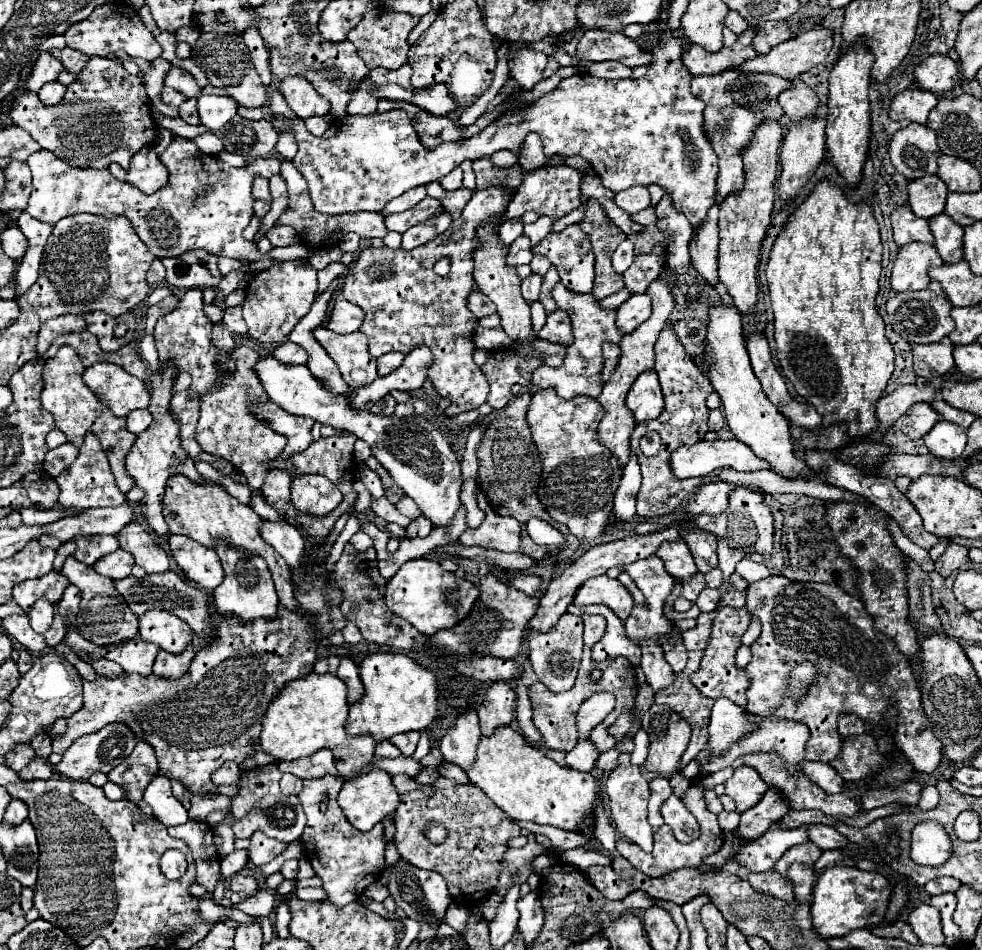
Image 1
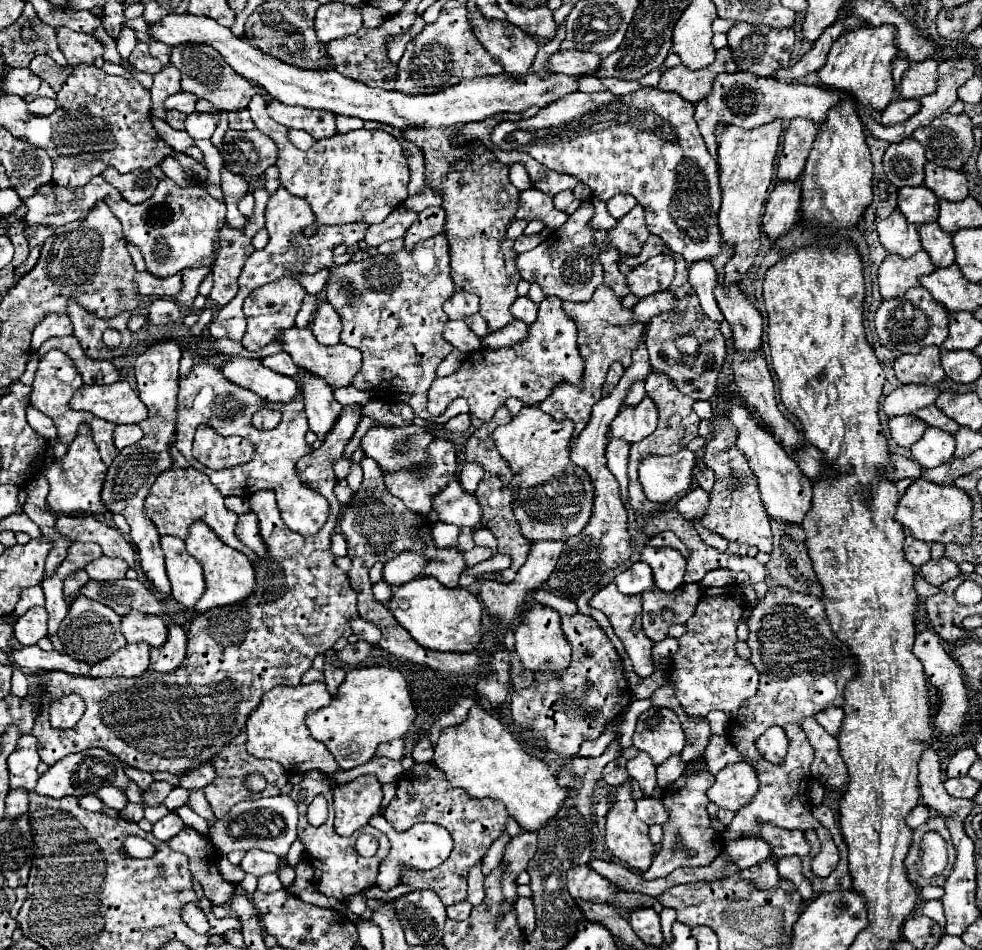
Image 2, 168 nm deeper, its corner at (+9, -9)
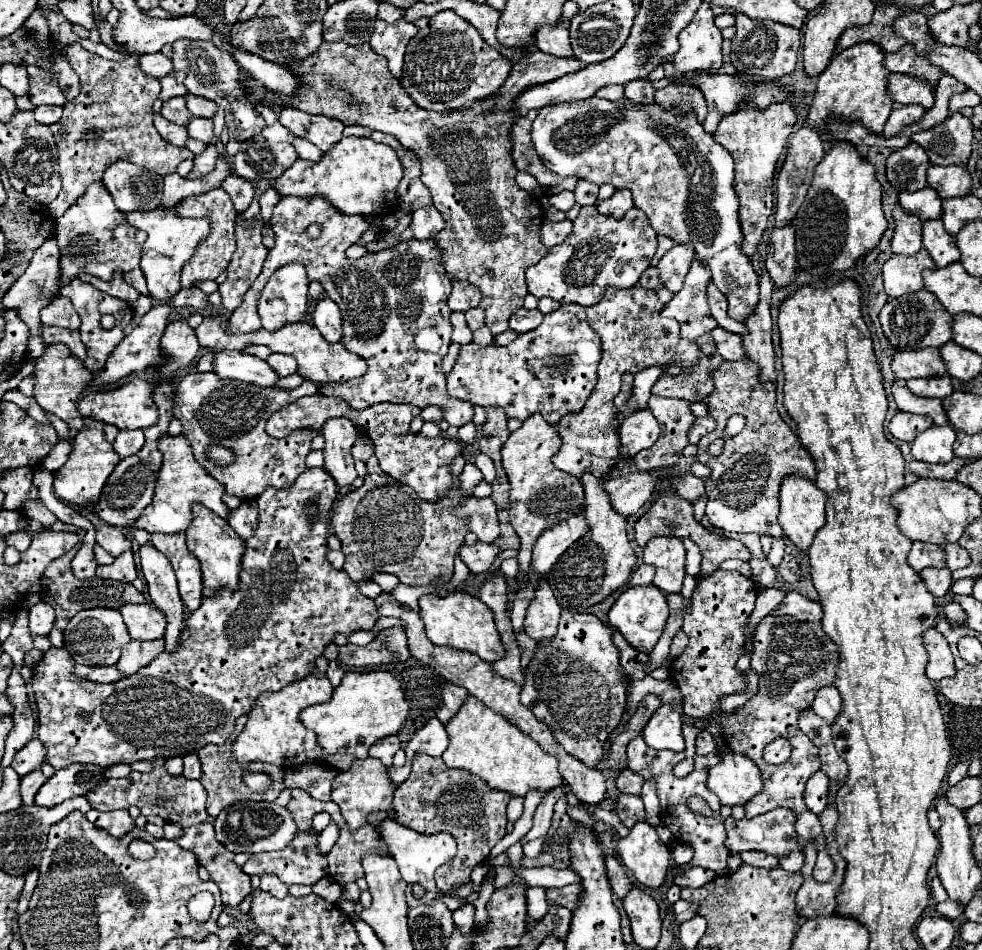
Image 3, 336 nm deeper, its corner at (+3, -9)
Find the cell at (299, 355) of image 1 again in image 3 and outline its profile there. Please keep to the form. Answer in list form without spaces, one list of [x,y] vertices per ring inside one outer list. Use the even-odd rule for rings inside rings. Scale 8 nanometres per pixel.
[[[272,353],[266,363],[276,371],[278,377],[288,377],[292,373],[296,373],[296,361],[290,355],[282,355],[282,353]]]

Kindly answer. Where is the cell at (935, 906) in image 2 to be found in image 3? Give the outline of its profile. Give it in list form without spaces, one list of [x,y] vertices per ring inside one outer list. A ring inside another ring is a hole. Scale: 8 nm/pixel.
[[[946,899],[946,901],[938,903],[938,905],[936,905],[936,909],[938,909],[938,913],[940,913],[940,915],[944,915],[946,919],[958,919],[958,917],[962,915],[962,911],[964,911],[964,905],[962,905],[962,903],[958,903],[958,901]]]

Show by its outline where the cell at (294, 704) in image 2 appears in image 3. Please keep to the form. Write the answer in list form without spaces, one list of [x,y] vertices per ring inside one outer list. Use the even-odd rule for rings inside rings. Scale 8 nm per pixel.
[[[308,675],[306,679],[294,681],[276,693],[260,695],[248,713],[244,731],[234,741],[234,757],[240,763],[240,767],[246,769],[248,763],[262,761],[262,763],[274,763],[282,769],[288,769],[288,767],[298,767],[302,763],[320,759],[320,747],[316,743],[316,733],[308,731],[300,723],[298,715],[308,705],[328,701],[332,691],[334,691],[334,687],[326,675],[320,675],[320,677]]]

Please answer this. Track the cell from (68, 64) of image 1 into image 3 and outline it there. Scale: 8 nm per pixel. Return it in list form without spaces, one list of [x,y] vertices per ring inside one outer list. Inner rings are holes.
[[[36,65],[26,67],[28,71],[28,97],[34,103],[34,107],[40,105],[64,105],[64,93],[60,91],[54,75],[50,71],[44,71]]]

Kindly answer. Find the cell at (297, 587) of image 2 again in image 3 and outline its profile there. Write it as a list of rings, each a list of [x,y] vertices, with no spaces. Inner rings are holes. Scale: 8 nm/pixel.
[[[306,469],[298,479],[296,483],[290,487],[290,489],[276,489],[276,487],[268,487],[258,499],[258,527],[254,531],[254,535],[250,539],[246,539],[244,543],[244,559],[242,559],[242,571],[240,571],[240,585],[236,591],[232,589],[226,589],[222,587],[220,591],[216,591],[216,595],[210,595],[202,601],[200,609],[194,611],[188,619],[186,619],[186,625],[182,629],[182,635],[180,635],[180,647],[174,651],[174,653],[166,653],[162,651],[148,667],[140,669],[136,675],[130,675],[126,679],[120,679],[120,683],[108,683],[108,685],[100,685],[100,683],[92,683],[92,681],[86,681],[86,679],[80,679],[76,677],[74,673],[74,661],[70,659],[70,653],[62,647],[62,649],[48,649],[42,659],[36,663],[36,667],[32,669],[32,691],[34,691],[34,697],[36,697],[36,707],[38,707],[38,739],[42,741],[42,745],[46,747],[48,751],[48,757],[46,761],[56,769],[60,771],[62,767],[68,767],[72,763],[90,763],[90,765],[96,765],[96,767],[110,767],[110,765],[116,765],[116,763],[136,763],[136,761],[152,761],[156,757],[172,757],[172,755],[188,755],[188,751],[196,753],[200,747],[208,745],[208,743],[214,743],[214,745],[220,745],[228,739],[228,735],[234,731],[234,721],[240,717],[240,715],[248,715],[252,703],[256,701],[258,695],[262,695],[264,691],[278,691],[298,679],[304,679],[306,675],[310,675],[314,671],[314,659],[322,655],[324,647],[330,645],[334,641],[334,637],[338,633],[344,633],[344,635],[350,635],[358,629],[372,629],[376,619],[378,619],[378,611],[376,611],[376,605],[372,599],[364,597],[356,583],[348,577],[346,571],[338,571],[334,569],[328,561],[326,561],[326,537],[328,537],[328,529],[330,529],[330,517],[332,517],[332,505],[338,497],[338,485],[336,481],[324,471],[324,469]],[[304,503],[316,503],[322,511],[322,519],[318,521],[310,521],[308,515],[304,515]],[[80,711],[86,711],[90,715],[92,721],[82,721],[78,717]]]

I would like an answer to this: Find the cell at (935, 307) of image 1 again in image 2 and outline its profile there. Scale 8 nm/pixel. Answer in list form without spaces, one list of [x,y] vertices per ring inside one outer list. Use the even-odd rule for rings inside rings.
[[[914,287],[904,297],[882,301],[882,305],[876,309],[874,325],[880,345],[900,357],[902,353],[920,353],[928,345],[940,347],[948,335],[948,319],[950,313],[938,305],[924,287]]]

